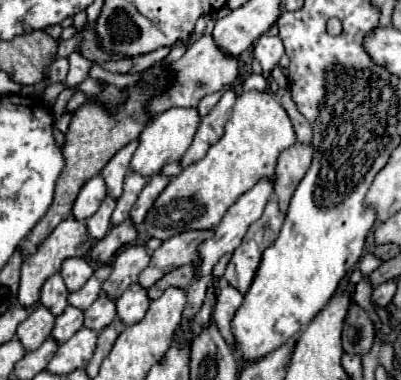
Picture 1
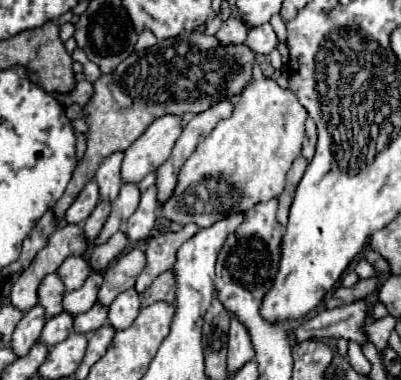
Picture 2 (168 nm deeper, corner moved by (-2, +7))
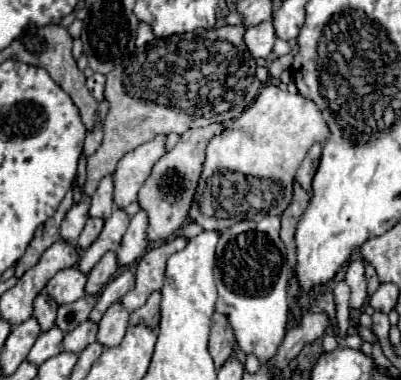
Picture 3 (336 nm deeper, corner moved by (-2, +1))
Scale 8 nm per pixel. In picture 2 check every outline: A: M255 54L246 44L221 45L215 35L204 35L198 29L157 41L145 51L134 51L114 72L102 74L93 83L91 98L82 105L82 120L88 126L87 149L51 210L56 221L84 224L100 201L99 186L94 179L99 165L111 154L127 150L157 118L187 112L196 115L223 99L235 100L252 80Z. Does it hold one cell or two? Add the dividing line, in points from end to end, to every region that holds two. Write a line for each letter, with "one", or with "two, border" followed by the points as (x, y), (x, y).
A: two, border (93, 179), (80, 190), (68, 206), (64, 213), (63, 219), (65, 221)

